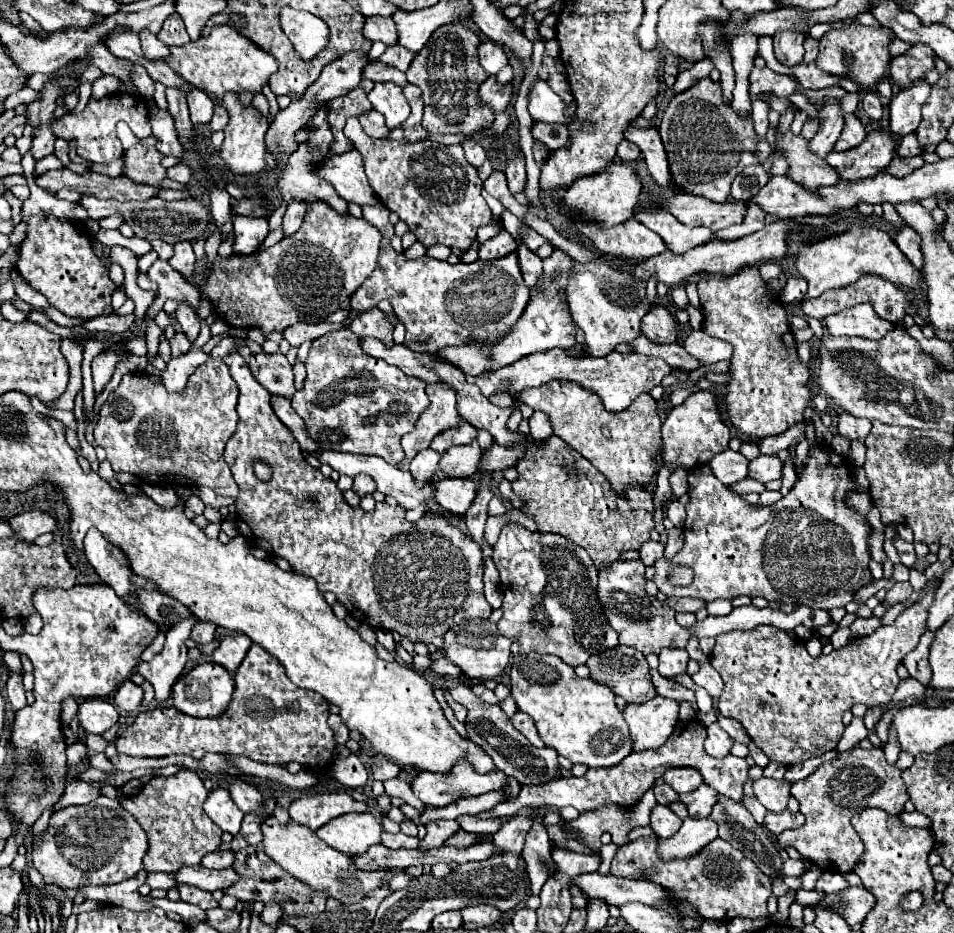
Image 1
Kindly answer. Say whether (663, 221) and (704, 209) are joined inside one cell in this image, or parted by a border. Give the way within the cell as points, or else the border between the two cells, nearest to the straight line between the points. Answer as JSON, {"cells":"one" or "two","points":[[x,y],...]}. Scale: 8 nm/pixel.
{"cells":"two","points":[[661,206],[662,209],[671,212],[681,224],[691,228],[705,227],[714,233]]}

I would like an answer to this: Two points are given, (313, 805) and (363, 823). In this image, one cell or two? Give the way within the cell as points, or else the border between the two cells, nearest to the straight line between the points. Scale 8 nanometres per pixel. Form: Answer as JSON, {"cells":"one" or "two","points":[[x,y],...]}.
{"cells":"two","points":[[316,831],[321,826],[327,825],[327,822],[330,822],[333,818],[338,818],[351,812],[365,813],[372,810]]}

